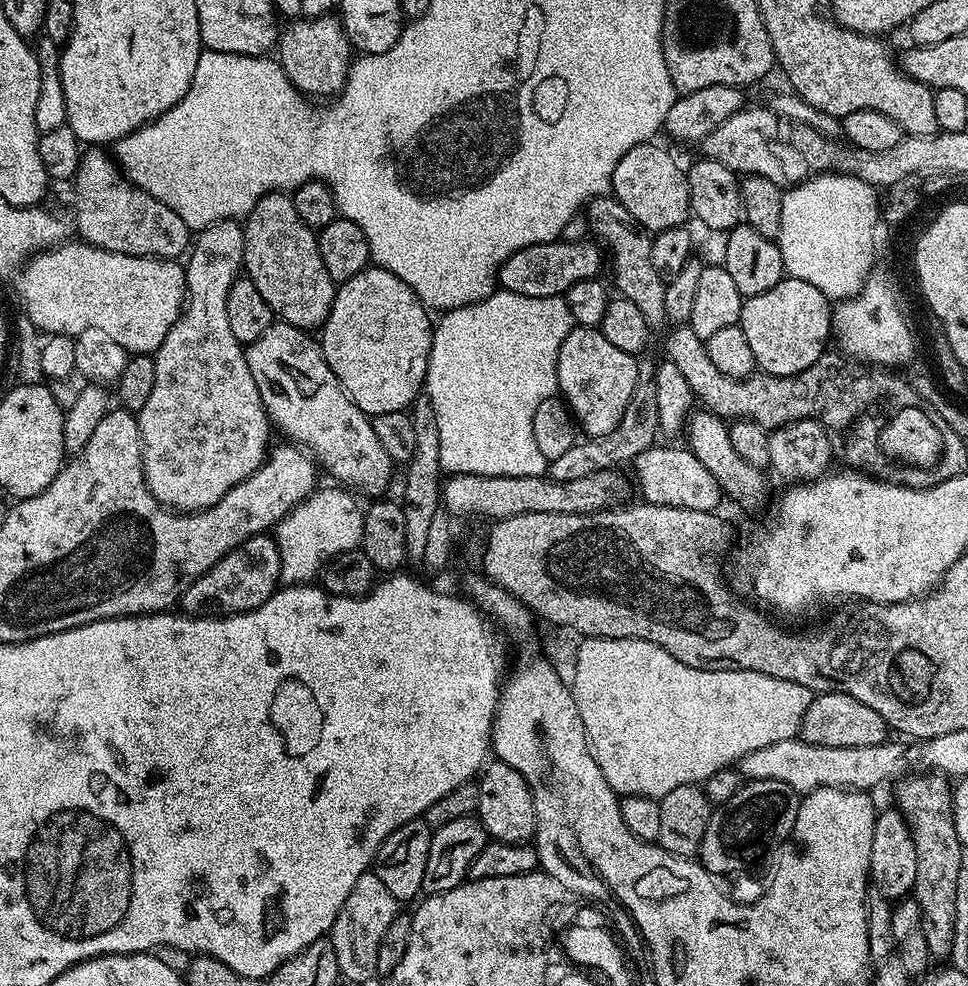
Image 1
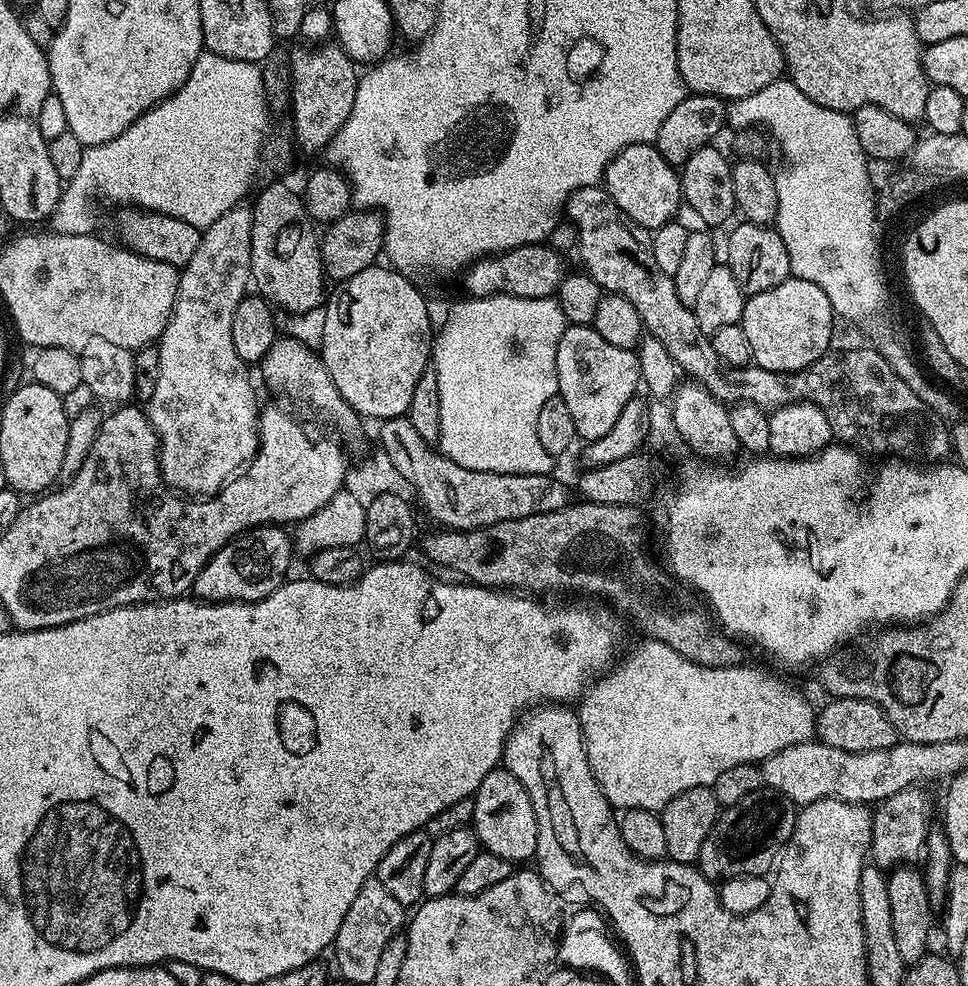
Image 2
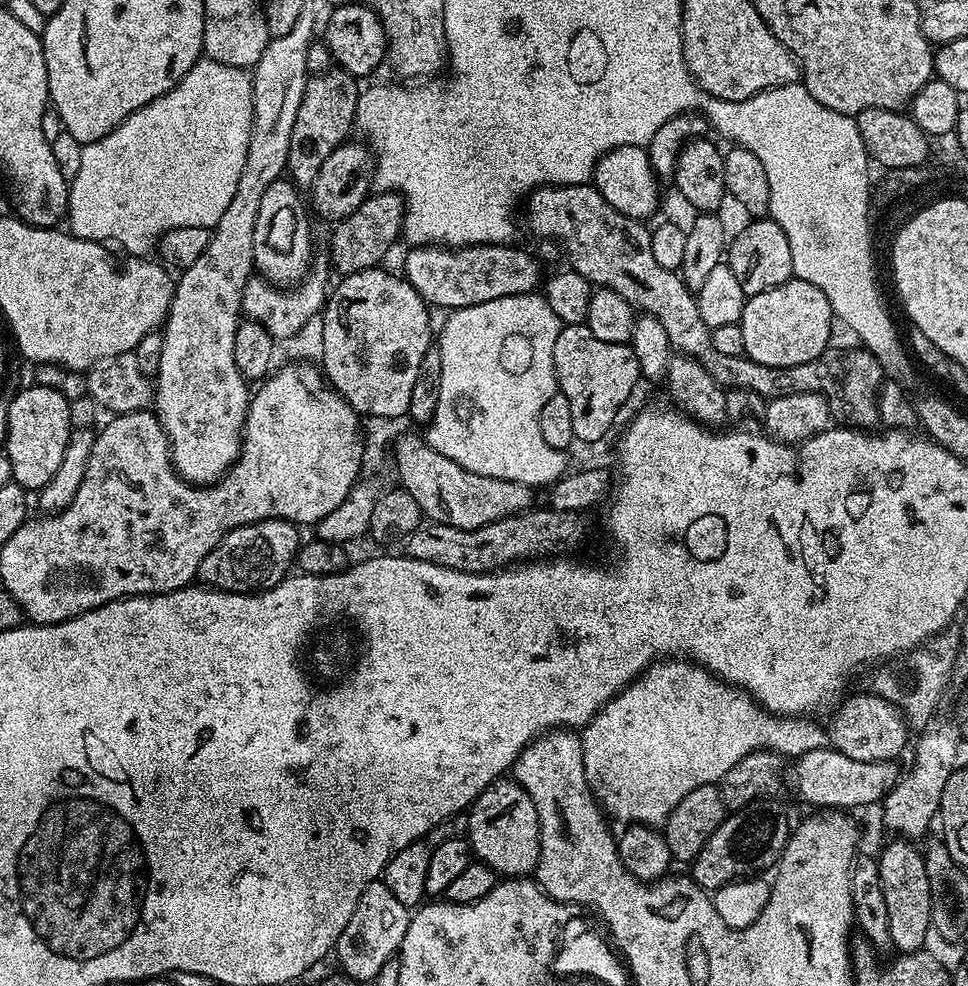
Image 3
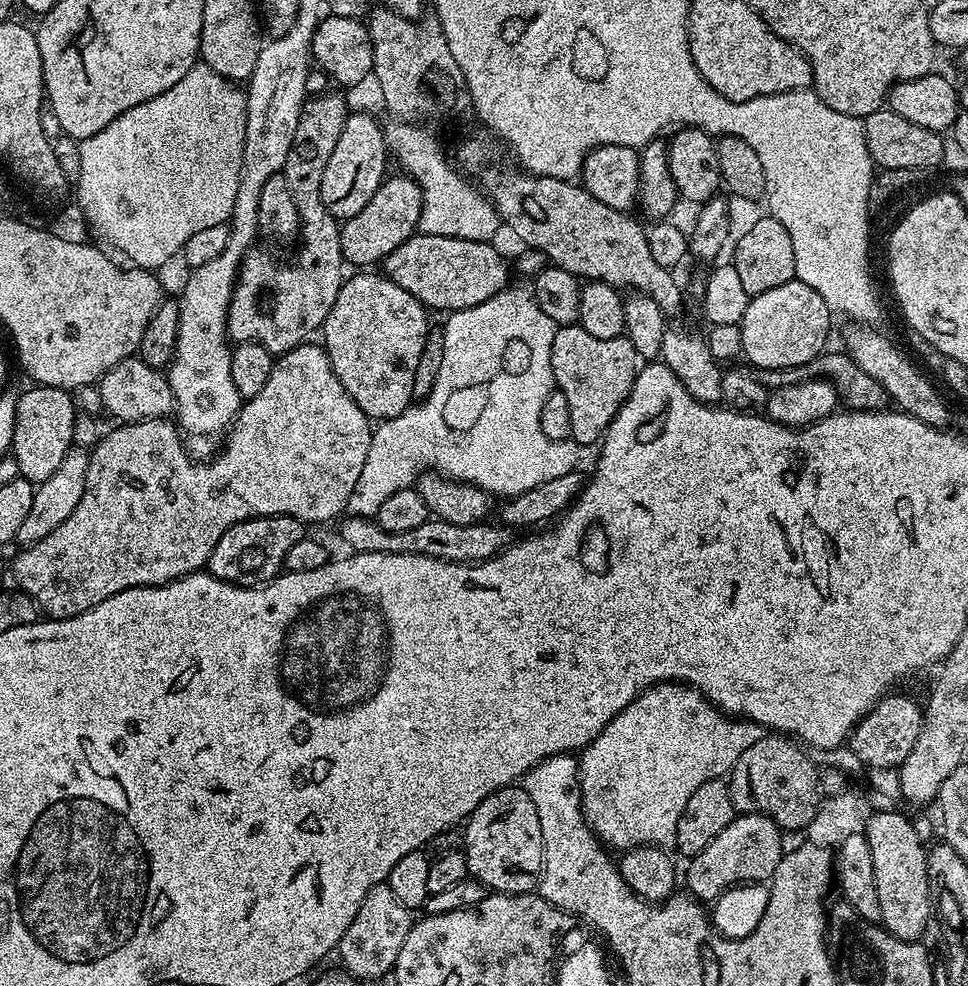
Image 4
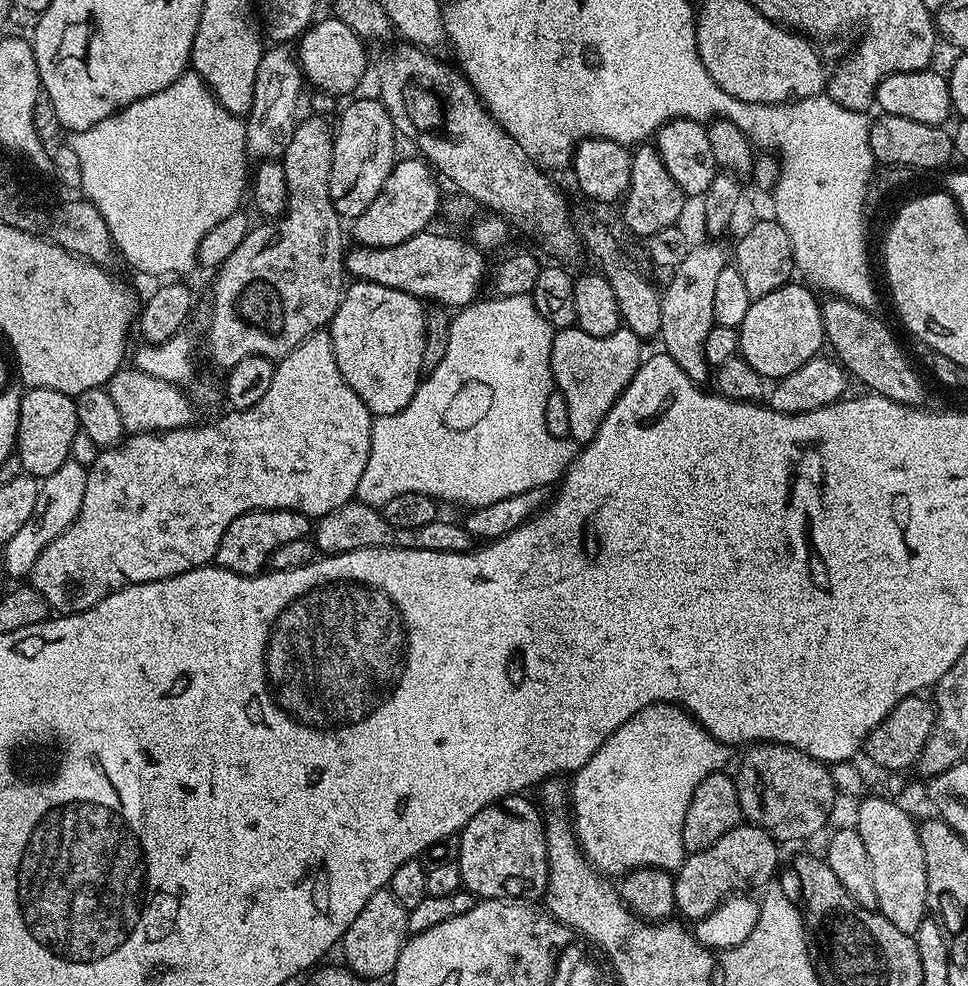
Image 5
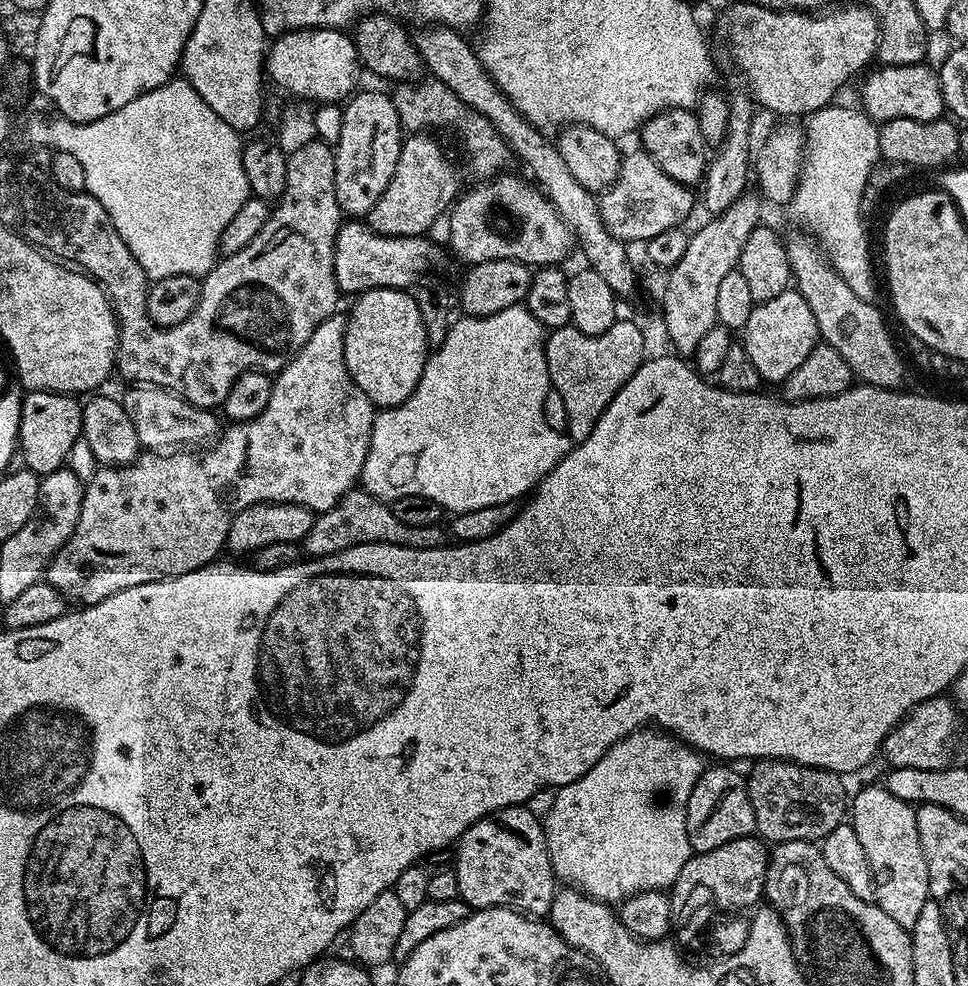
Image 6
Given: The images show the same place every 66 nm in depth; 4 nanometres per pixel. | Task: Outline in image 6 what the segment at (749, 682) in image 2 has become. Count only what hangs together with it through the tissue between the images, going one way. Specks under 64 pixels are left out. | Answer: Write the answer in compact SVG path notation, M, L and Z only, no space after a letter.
M637 730L619 740L614 746L610 746L610 750L606 750L606 754L602 754L602 758L598 758L598 762L594 762L594 766L590 766L590 770L586 770L586 774L582 774L582 778L555 789L553 796L556 797L553 798L552 805L548 808L548 817L546 815L543 817L542 823L548 843L548 853L552 869L556 871L557 881L609 906L619 906L630 897L643 892L671 889L672 883L675 882L682 870L682 866L686 866L686 862L694 854L690 846L690 838L686 834L686 806L690 802L690 790L694 790L694 786L700 775L704 773L705 767L706 760L701 753L684 743L683 740L663 730Z

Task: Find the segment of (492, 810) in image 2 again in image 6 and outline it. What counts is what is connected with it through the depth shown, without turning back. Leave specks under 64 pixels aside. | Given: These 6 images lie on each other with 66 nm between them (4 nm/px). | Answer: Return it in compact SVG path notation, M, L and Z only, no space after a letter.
M512 804L483 816L460 835L454 848L454 871L458 878L459 899L467 902L469 909L515 908L533 918L547 917L552 899L558 891L556 871L552 869L548 843L541 817L531 812L531 807Z

